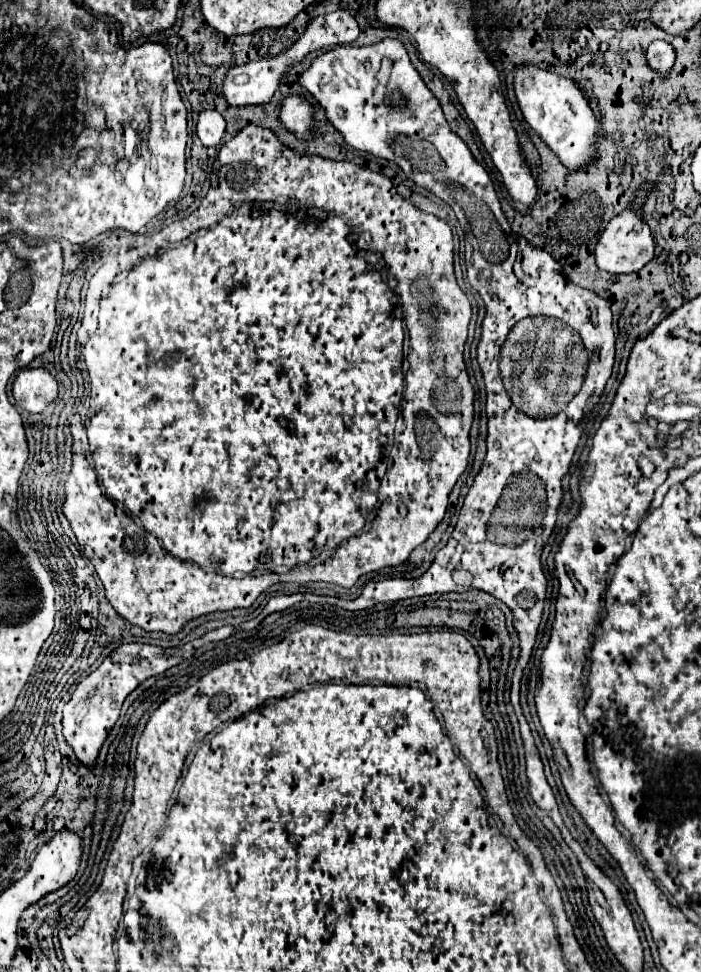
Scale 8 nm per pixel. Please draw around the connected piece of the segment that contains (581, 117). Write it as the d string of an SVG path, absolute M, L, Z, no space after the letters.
M535 65L517 67L515 91L527 123L559 155L567 169L579 169L595 161L595 113L579 87L565 77L543 71Z

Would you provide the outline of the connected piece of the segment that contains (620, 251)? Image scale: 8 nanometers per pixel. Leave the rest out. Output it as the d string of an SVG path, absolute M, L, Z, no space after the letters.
M641 183L639 189L633 195L633 201L625 207L621 213L617 213L607 227L603 229L601 237L595 245L595 260L599 269L610 274L629 274L639 271L643 265L647 265L655 256L654 237L649 231L649 225L643 220L643 205L647 201L647 195L655 189L655 183Z

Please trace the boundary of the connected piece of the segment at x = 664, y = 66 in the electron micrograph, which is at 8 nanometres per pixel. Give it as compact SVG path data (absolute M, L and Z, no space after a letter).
M655 41L655 43L651 43L647 47L647 51L645 51L645 57L647 57L649 67L655 73L659 73L661 77L667 77L669 69L675 63L675 51L673 51L673 47L667 41Z

